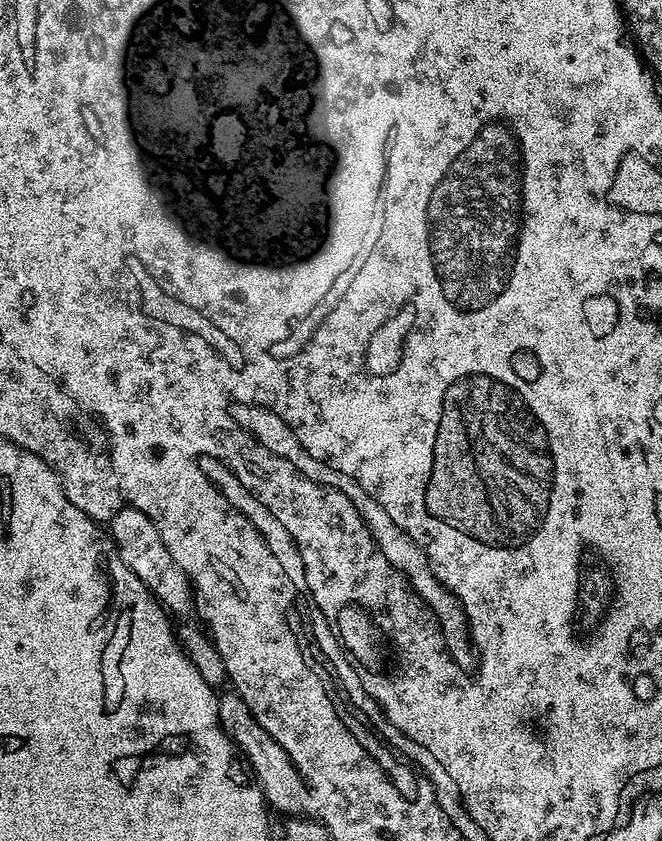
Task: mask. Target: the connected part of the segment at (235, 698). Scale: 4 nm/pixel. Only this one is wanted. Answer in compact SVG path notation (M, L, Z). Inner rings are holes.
M235 690L221 691L218 699L220 724L230 739L236 743L244 759L247 760L248 767L252 769L256 781L260 783L260 789L264 791L265 801L275 811L277 808L280 812L286 812L285 814L303 813L303 808L307 804L309 807L310 804L310 789L304 779L300 777L300 771L293 766L286 750L282 750L282 746L278 746L278 742L274 742L274 738L270 738L270 734L254 718L250 706L246 706L246 702Z

